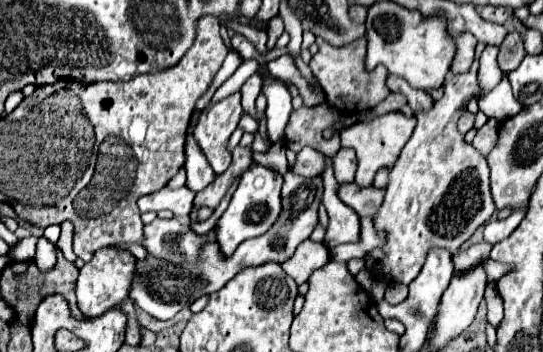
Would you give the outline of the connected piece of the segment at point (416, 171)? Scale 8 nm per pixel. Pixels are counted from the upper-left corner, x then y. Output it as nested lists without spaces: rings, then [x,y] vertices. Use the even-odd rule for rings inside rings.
[[[475,60],[467,72],[447,78],[441,100],[437,100],[425,112],[413,112],[417,118],[417,128],[405,144],[397,164],[389,172],[383,204],[373,218],[375,230],[387,234],[381,248],[383,258],[379,258],[371,270],[373,280],[387,284],[393,280],[393,284],[407,286],[421,272],[425,256],[431,248],[457,252],[461,244],[493,216],[495,204],[489,190],[487,160],[471,144],[465,144],[463,136],[457,132],[457,120],[467,110],[467,102],[481,96],[477,72],[479,62]],[[415,198],[419,202],[417,214]]]

